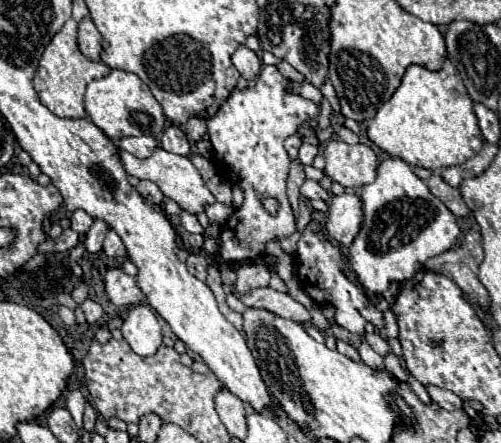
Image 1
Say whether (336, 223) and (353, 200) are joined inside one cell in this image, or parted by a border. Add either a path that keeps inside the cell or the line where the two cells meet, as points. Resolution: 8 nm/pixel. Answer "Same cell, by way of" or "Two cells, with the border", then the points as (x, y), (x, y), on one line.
Same cell, by way of (340, 220)

